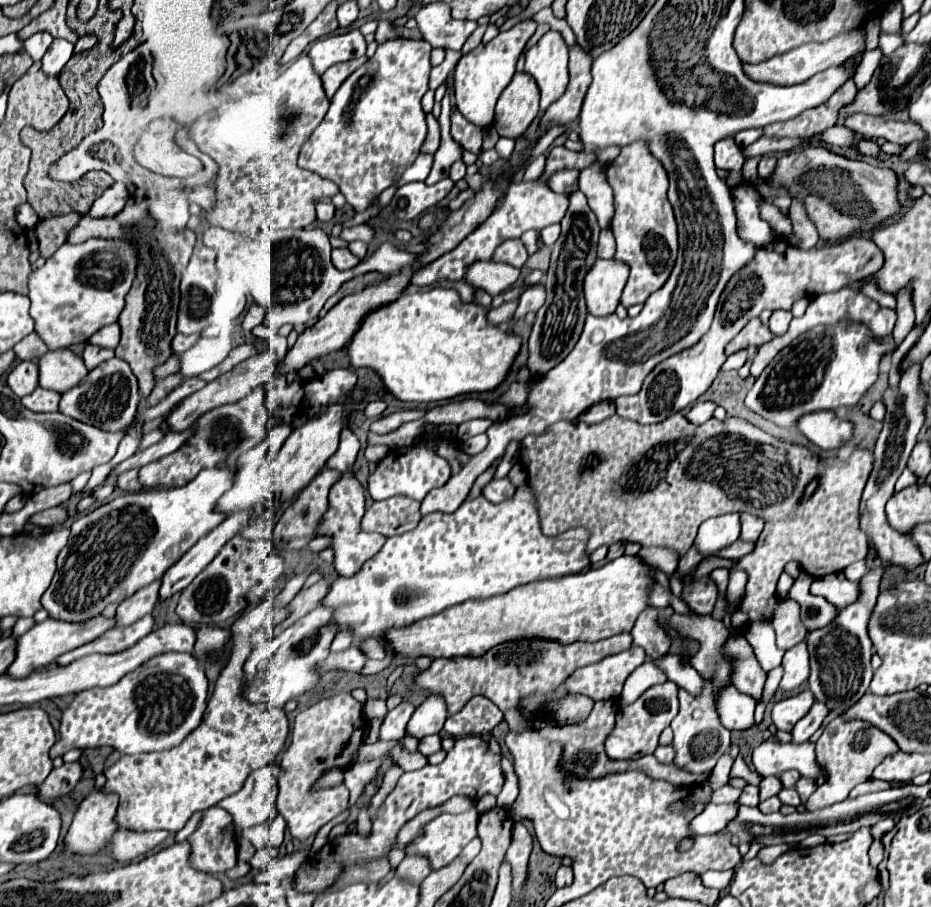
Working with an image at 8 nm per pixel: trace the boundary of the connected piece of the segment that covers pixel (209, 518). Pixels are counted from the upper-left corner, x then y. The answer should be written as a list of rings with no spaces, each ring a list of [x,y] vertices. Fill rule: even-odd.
[[[210,468],[202,470],[192,482],[180,488],[150,488],[136,494],[122,494],[108,504],[102,504],[94,512],[78,518],[70,528],[70,540],[58,556],[58,570],[50,588],[44,592],[42,606],[52,618],[66,622],[84,622],[98,616],[106,604],[122,602],[142,586],[148,586],[160,578],[176,560],[180,560],[188,548],[192,548],[206,532],[220,524],[228,514],[218,512],[216,504],[220,496],[232,488],[236,468]]]

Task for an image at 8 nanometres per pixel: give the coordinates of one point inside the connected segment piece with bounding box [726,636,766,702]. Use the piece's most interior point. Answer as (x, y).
(749, 678)

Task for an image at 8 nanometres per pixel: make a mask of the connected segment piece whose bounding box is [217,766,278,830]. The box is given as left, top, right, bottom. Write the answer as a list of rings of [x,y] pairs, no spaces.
[[[264,766],[260,770],[252,770],[242,790],[224,798],[224,802],[217,806],[228,810],[234,818],[234,824],[244,830],[256,824],[264,824],[276,816],[276,796],[278,782],[270,766]]]

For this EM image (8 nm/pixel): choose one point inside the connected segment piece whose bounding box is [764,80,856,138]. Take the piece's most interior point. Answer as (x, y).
(811, 122)

